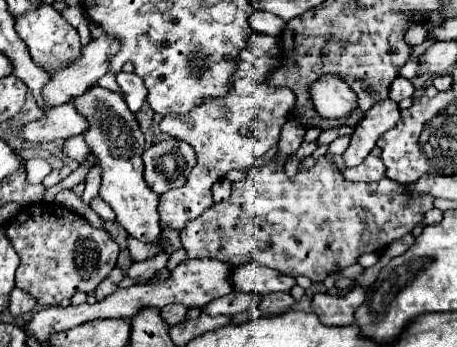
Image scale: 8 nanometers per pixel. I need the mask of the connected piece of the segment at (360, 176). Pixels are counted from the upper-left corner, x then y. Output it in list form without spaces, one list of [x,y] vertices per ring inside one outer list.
[[[367,155],[367,159],[361,165],[347,167],[343,175],[349,181],[379,181],[385,177],[385,165],[381,163],[379,157]]]

